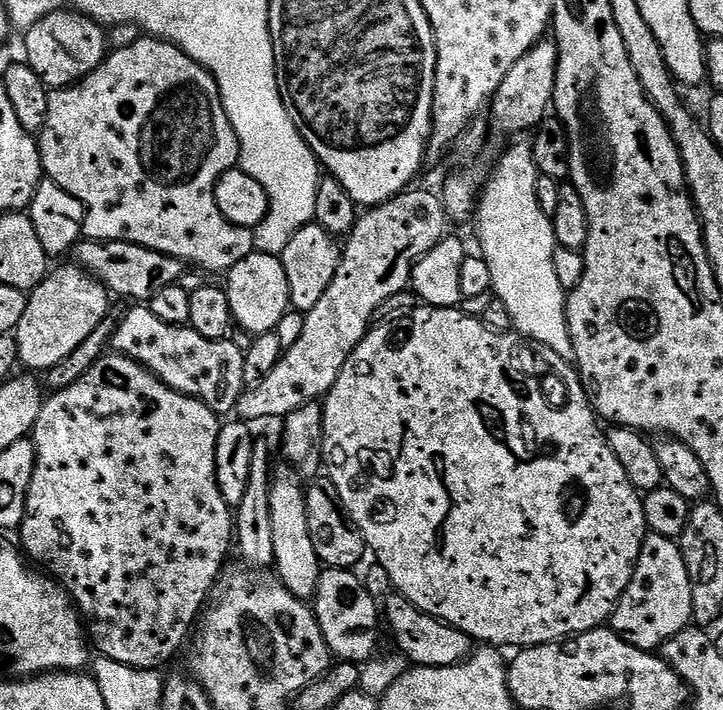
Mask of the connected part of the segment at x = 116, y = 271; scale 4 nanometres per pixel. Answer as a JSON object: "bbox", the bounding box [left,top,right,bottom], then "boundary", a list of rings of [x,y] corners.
{"bbox":[74,239,186,302],"boundary":[[[85,239],[76,245],[74,256],[77,256],[79,267],[96,277],[113,297],[121,296],[128,302],[147,302],[163,290],[165,286],[178,284],[179,278],[186,271],[184,261],[162,254],[158,250],[150,250],[146,246],[138,246],[121,240],[110,240],[101,243],[99,240]]]}

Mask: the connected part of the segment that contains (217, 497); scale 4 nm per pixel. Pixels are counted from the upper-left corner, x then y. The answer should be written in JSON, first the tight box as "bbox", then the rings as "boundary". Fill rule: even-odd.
{"bbox":[18,354,234,669],"boundary":[[[105,354],[82,374],[82,378],[78,378],[78,382],[74,382],[74,386],[66,386],[66,390],[61,392],[52,392],[45,399],[38,414],[38,422],[32,427],[30,439],[36,447],[36,465],[34,478],[30,478],[26,514],[18,529],[19,543],[23,551],[29,557],[32,555],[41,564],[39,567],[71,596],[72,603],[76,605],[86,625],[91,647],[95,651],[97,648],[105,660],[122,662],[135,668],[159,669],[159,664],[166,663],[183,646],[188,631],[190,636],[202,609],[213,595],[212,587],[224,568],[228,547],[231,549],[234,544],[234,512],[222,498],[216,481],[216,447],[222,427],[222,420],[216,414],[216,408],[166,386],[138,362],[125,356]]]}

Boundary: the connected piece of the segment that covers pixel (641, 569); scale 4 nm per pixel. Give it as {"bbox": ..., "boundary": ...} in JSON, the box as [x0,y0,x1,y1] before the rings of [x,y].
{"bbox":[610,536,691,652],"boundary":[[[645,536],[634,574],[610,617],[612,631],[626,642],[650,652],[663,649],[664,643],[689,627],[691,620],[690,574],[679,543],[665,536]]]}

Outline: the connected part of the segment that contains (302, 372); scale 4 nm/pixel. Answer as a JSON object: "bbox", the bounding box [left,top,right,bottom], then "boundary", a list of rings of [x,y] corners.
{"bbox":[234,190,450,421],"boundary":[[[405,190],[393,200],[378,204],[367,209],[368,212],[359,217],[351,236],[347,237],[340,254],[340,265],[336,276],[330,282],[326,294],[318,298],[318,306],[314,306],[305,315],[305,326],[302,334],[289,348],[284,349],[278,366],[262,378],[262,382],[251,385],[240,393],[234,407],[241,421],[276,420],[287,418],[302,406],[323,401],[328,391],[338,382],[338,374],[342,374],[342,366],[350,358],[350,354],[360,345],[362,338],[368,333],[374,317],[379,313],[391,296],[397,296],[409,287],[412,278],[412,267],[417,264],[439,240],[446,235],[444,227],[450,224],[444,212],[444,201],[432,192],[412,192]]]}

